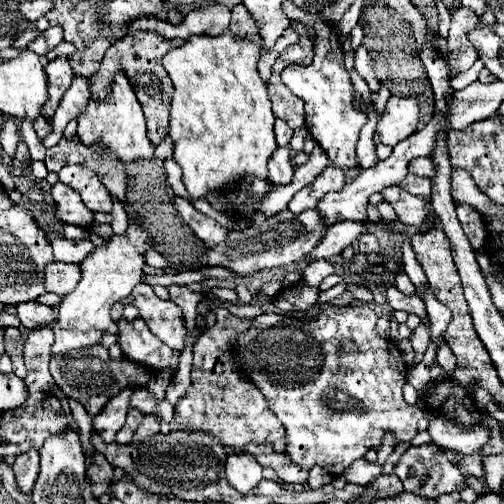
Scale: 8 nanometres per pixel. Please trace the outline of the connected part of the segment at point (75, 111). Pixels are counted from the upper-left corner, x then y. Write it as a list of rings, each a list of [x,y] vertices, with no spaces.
[[[75,76],[71,88],[67,90],[67,94],[63,96],[63,100],[59,102],[59,108],[53,116],[53,134],[49,134],[47,138],[43,138],[43,146],[51,148],[61,140],[61,132],[65,130],[65,126],[71,120],[77,120],[85,110],[87,110],[87,100],[89,100],[89,86],[87,80]]]

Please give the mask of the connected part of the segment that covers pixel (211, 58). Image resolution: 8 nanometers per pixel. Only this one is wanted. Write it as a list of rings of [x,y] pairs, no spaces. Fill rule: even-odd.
[[[229,30],[221,36],[191,36],[181,48],[169,50],[163,56],[163,66],[169,72],[175,94],[171,100],[171,126],[169,136],[175,144],[173,160],[183,170],[183,184],[189,192],[189,200],[205,200],[213,192],[233,192],[247,178],[269,178],[267,162],[275,154],[277,142],[273,134],[273,110],[267,96],[265,82],[257,72],[259,46],[247,40],[237,40]]]

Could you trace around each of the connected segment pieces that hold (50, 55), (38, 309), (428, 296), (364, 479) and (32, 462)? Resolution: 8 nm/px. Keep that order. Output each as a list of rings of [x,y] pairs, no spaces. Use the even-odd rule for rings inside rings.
[[[63,41],[57,45],[51,52],[48,52],[46,57],[49,61],[54,60],[57,56],[71,56],[75,53],[76,48],[73,44]]]
[[[21,302],[15,306],[15,314],[25,328],[41,328],[53,320],[53,308],[39,302]]]
[[[427,284],[423,288],[423,302],[425,302],[427,314],[429,314],[429,322],[431,322],[431,338],[435,340],[437,336],[441,336],[445,332],[445,328],[451,320],[451,310],[445,308],[445,304],[439,304],[437,296],[431,294]]]
[[[365,458],[363,460],[355,460],[355,464],[351,464],[351,468],[347,468],[345,472],[345,480],[351,484],[371,484],[379,474],[383,472],[381,464],[371,464]]]
[[[31,450],[31,452],[25,452],[23,456],[17,456],[13,464],[13,472],[19,488],[23,492],[31,492],[39,474],[39,450]]]

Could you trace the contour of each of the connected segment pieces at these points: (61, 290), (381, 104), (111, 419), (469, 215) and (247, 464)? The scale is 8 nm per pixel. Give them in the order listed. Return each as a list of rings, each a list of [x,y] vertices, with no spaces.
[[[53,262],[53,264],[47,264],[47,268],[45,268],[47,292],[55,292],[59,296],[65,296],[77,286],[79,280],[81,280],[81,266],[79,264]]]
[[[381,84],[377,92],[371,92],[371,100],[373,100],[373,106],[375,106],[375,110],[377,110],[377,118],[381,118],[381,112],[383,112],[383,108],[385,108],[389,96],[391,96],[391,92],[385,88],[385,84]]]
[[[125,388],[123,392],[113,396],[93,420],[93,430],[105,444],[113,442],[117,430],[121,430],[125,424],[125,416],[129,410],[129,394],[131,394],[131,388]]]
[[[457,204],[456,213],[472,248],[475,252],[481,251],[487,239],[487,230],[483,219],[467,204]]]
[[[247,452],[229,454],[227,464],[225,464],[225,472],[227,472],[229,484],[241,494],[249,494],[261,482],[261,466]]]

